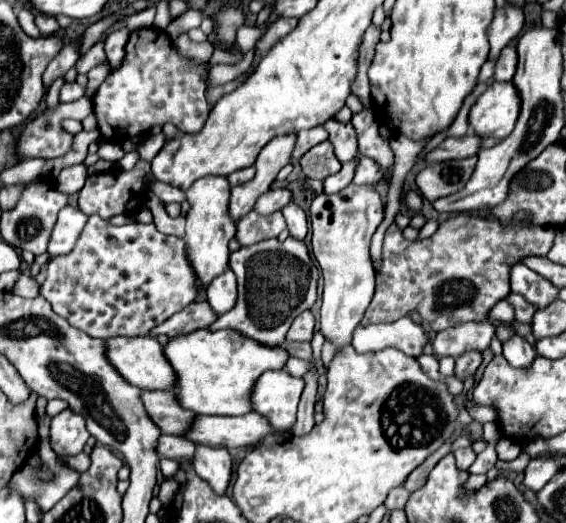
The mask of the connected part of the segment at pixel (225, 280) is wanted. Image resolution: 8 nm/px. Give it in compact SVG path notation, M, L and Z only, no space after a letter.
M223 271L207 287L207 301L217 315L229 311L237 299L237 283L233 271Z

